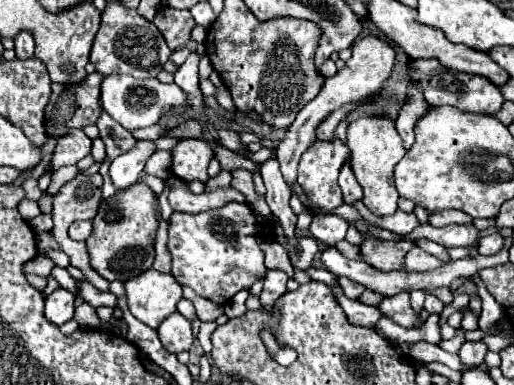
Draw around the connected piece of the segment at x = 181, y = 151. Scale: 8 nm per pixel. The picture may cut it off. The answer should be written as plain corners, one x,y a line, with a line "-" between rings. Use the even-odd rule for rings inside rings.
184,138
178,140
178,144
170,150
172,154
172,174
184,182
192,180
208,180
208,162
214,156
210,146
202,140
194,138

